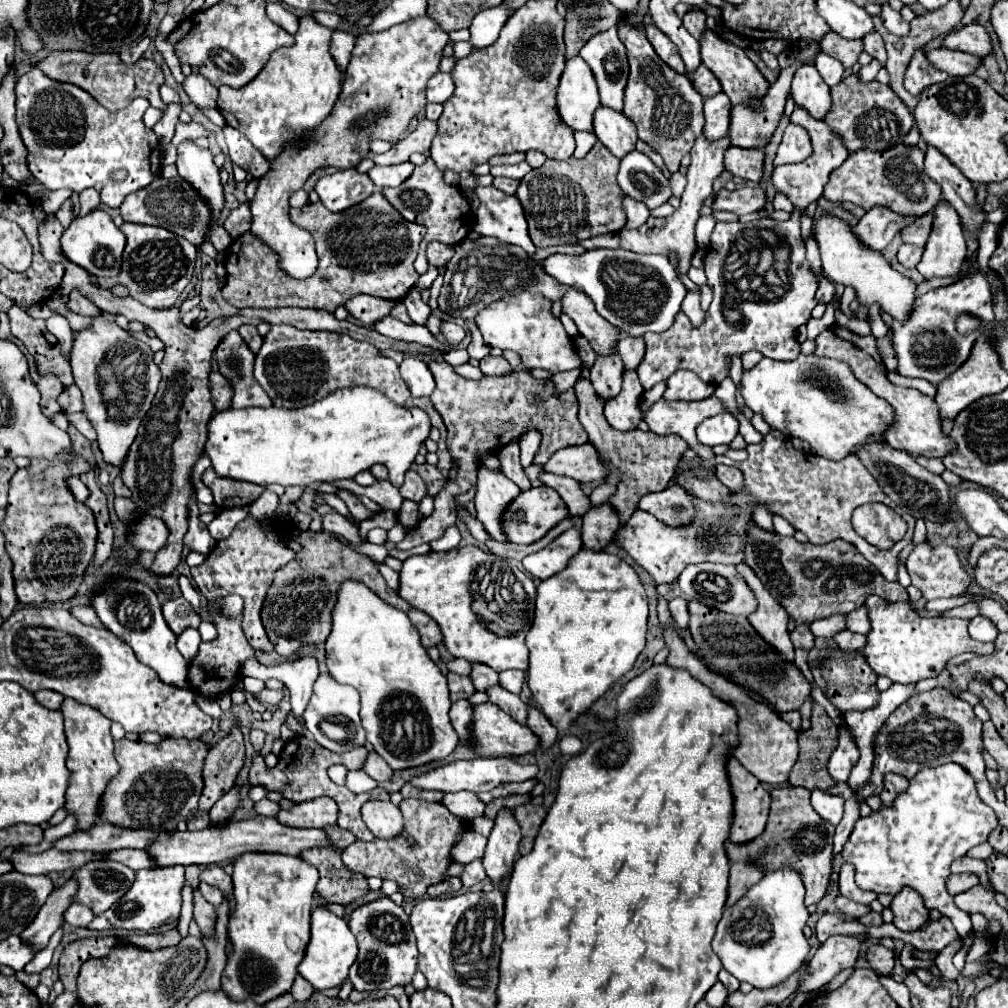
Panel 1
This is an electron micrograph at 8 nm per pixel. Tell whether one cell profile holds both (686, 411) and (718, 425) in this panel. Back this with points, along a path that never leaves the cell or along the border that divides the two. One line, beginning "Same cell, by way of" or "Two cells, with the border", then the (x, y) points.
Two cells, with the border (712, 447), (699, 442), (696, 435), (697, 426), (703, 420), (710, 417), (729, 413)

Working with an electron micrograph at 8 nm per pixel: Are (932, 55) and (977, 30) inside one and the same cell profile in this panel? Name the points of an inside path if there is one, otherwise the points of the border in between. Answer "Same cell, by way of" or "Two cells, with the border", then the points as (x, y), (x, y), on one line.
Two cells, with the border (940, 47), (945, 47), (949, 50), (964, 52), (967, 54), (974, 54), (975, 56), (982, 57)

